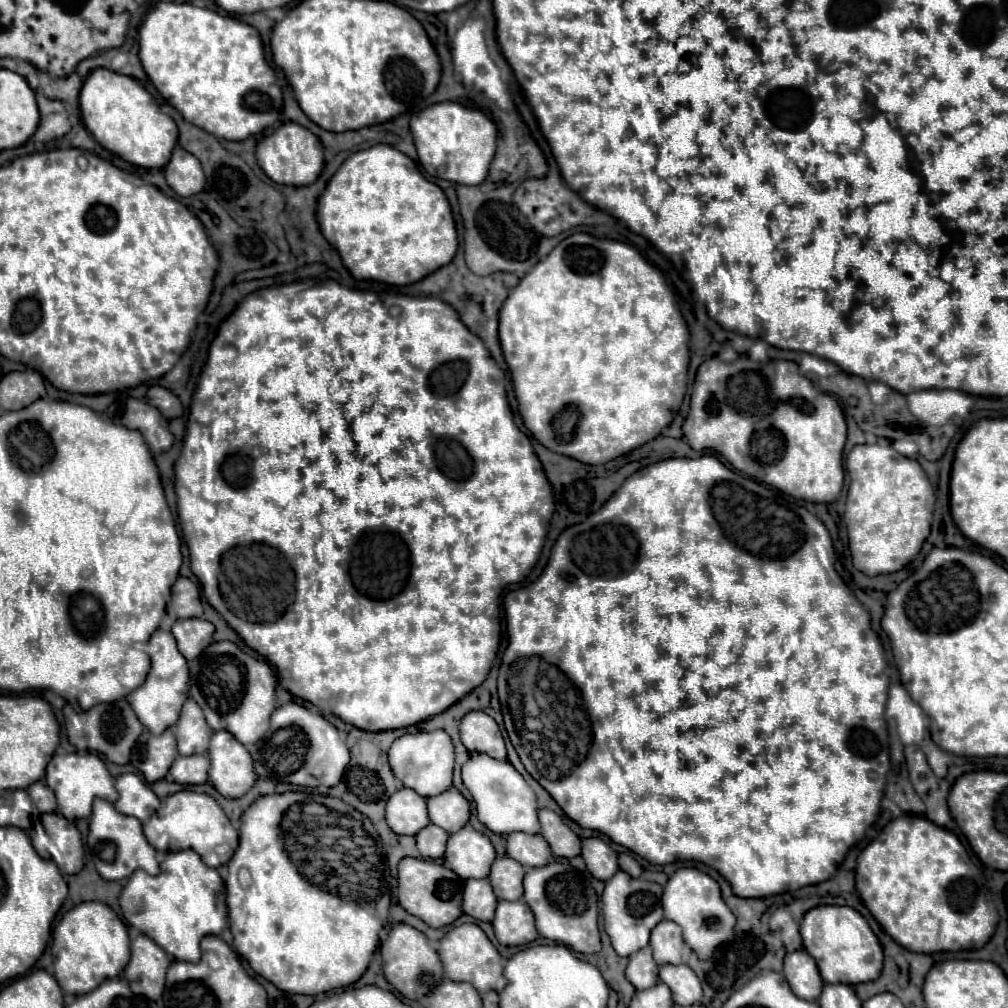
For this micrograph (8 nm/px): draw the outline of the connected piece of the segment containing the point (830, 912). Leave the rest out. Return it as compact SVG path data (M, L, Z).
M816 906L800 922L800 934L806 952L816 960L826 984L862 984L872 982L882 972L882 946L868 922L850 906Z

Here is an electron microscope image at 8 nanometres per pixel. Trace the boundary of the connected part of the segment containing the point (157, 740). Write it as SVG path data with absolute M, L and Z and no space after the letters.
M144 730L132 750L130 762L144 774L146 782L156 782L168 774L176 756L176 742L170 730L158 736Z

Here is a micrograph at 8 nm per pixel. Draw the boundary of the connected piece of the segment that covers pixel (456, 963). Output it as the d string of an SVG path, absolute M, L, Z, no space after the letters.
M462 924L448 930L446 936L440 940L438 956L444 966L444 974L454 982L470 982L478 992L500 992L506 986L506 978L502 974L502 956L478 924Z

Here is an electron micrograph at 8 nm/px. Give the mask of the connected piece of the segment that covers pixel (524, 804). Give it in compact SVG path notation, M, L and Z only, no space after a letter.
M472 754L472 758L462 766L462 782L476 802L478 820L490 832L504 836L512 832L540 834L540 822L536 816L538 814L536 794L508 760L500 762L490 758L488 754Z

